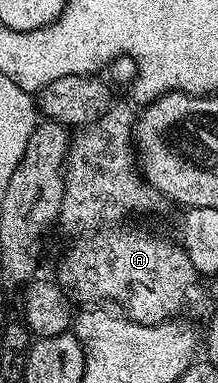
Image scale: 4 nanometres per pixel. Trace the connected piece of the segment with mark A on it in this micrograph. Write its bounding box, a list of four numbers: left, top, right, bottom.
[54,103,198,324]

